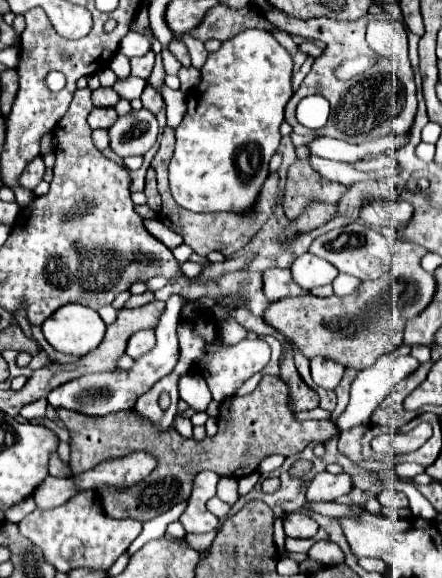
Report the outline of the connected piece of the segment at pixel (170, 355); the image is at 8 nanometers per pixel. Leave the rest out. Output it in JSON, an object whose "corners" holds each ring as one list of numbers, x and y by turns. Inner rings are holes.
{"corners":[[171,295,165,301,165,311,161,313,161,319,155,327,155,337,157,343,153,347,153,351,141,355,139,359,135,359,135,365,129,371,103,371,103,373,91,373,91,375,83,375,79,379,73,379,61,387,57,387,55,391,49,393,47,401,53,409,69,409,69,411,77,411,89,417,105,417,117,411,129,411,133,409,135,401,149,391,161,377,169,375,169,371,173,371,173,367,177,365,179,359,179,343,177,343,177,323,179,323,179,315,181,309,185,307,185,297,181,295]]}

